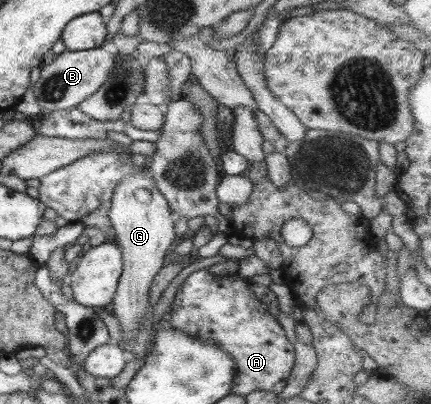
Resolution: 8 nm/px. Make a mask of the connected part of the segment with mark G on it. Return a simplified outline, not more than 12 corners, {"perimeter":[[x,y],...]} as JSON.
{"perimeter":[[144,170],[108,205],[122,274],[108,311],[120,341],[139,333],[147,292],[174,238]]}

